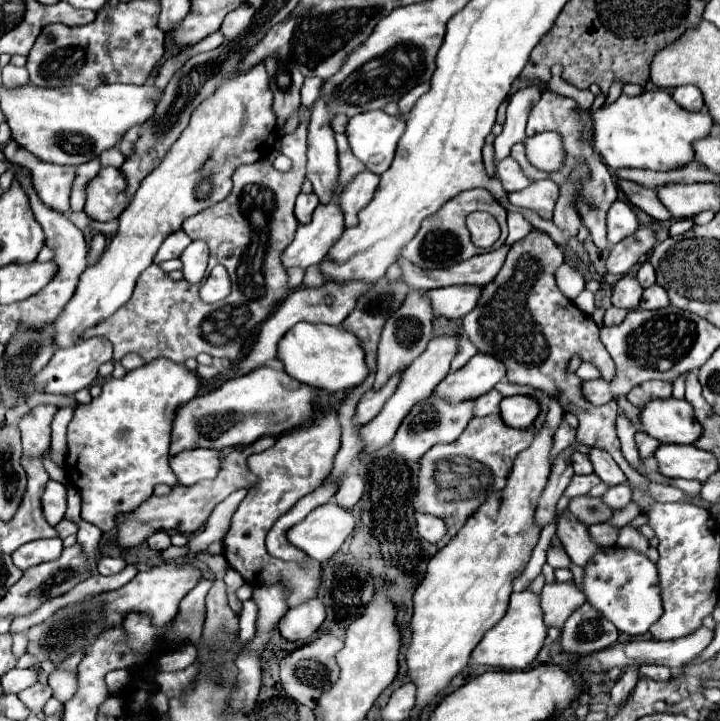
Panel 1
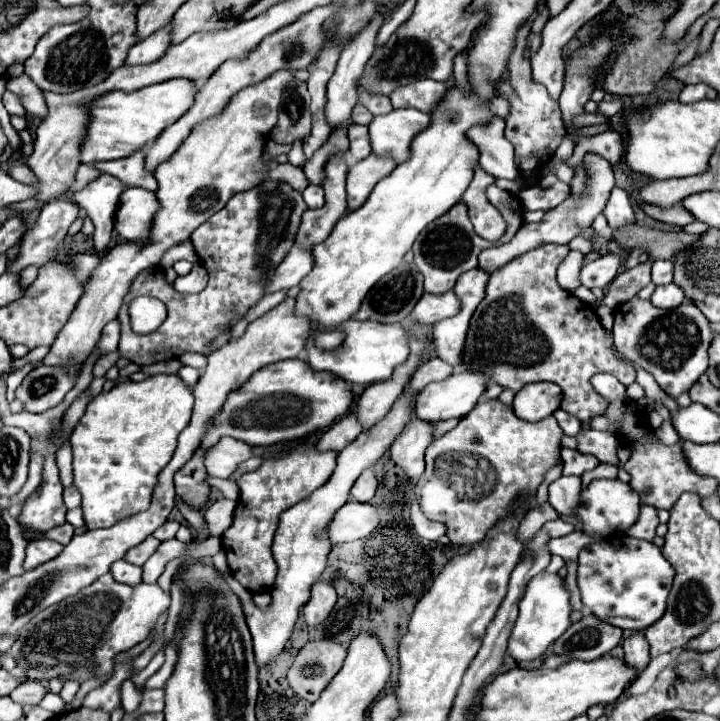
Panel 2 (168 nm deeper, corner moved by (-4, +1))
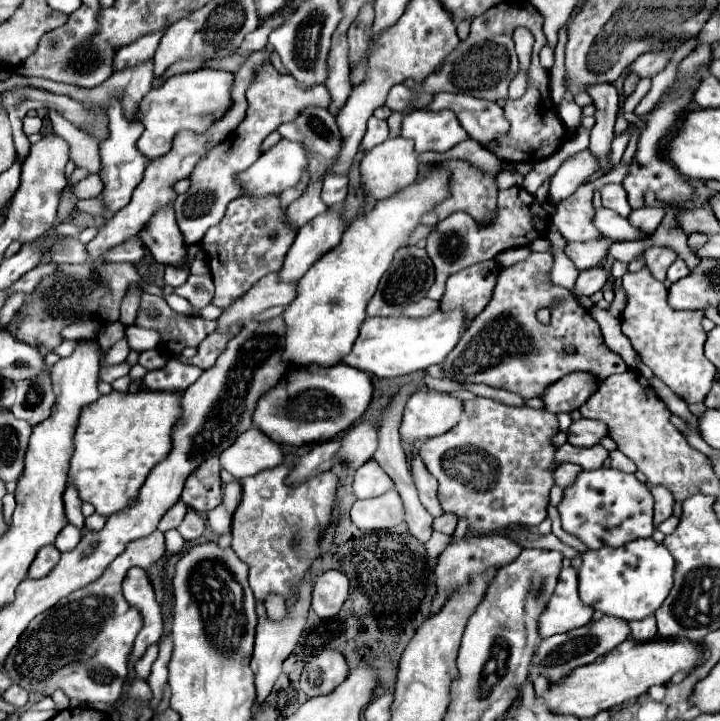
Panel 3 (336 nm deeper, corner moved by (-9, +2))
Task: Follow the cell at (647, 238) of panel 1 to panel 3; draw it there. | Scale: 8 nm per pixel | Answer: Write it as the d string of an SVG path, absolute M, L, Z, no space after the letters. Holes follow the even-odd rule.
M602 267L586 269L580 273L576 281L576 295L578 297L590 297L592 293L600 291L608 283L608 273Z

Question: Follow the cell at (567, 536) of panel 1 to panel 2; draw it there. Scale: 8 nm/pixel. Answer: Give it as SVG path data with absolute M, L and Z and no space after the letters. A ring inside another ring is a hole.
M561 476L559 480L549 484L549 504L559 512L573 516L581 494L581 478L579 476Z

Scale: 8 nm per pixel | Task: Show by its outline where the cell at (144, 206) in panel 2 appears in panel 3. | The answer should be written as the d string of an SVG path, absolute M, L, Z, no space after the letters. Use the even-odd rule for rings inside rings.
M172 205L162 207L154 215L150 225L146 225L146 229L142 229L142 233L138 233L138 237L142 237L142 243L150 249L150 253L154 255L154 259L158 263L164 263L164 265L182 265L184 263L186 247L184 247L182 233L174 219Z

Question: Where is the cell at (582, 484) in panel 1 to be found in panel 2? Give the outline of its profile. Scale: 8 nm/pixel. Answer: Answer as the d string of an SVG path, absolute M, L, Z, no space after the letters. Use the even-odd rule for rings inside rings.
M599 464L597 468L585 472L585 474L581 476L581 480L583 480L583 486L587 486L587 484L589 484L591 480L595 480L595 478L617 478L617 472L619 472L619 466Z

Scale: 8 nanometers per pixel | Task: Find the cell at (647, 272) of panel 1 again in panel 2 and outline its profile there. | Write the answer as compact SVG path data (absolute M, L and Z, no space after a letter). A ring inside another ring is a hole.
M655 260L655 264L653 264L653 282L655 284L669 284L669 282L673 282L673 262Z

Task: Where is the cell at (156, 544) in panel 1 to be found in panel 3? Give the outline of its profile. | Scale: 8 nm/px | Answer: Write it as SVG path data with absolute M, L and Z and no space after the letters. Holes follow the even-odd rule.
M178 501L178 503L176 503L176 505L162 517L158 529L160 529L162 533L164 533L164 531L170 531L170 529L176 529L176 527L182 523L186 511L188 511L188 507L186 507L182 501Z

